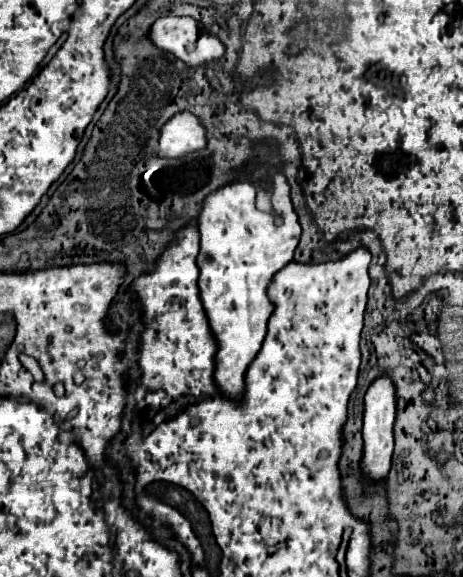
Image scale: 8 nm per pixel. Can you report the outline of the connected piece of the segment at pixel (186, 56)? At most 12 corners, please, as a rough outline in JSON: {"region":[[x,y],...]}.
{"region":[[190,16],[150,26],[156,48],[192,68],[220,60],[226,46]]}

